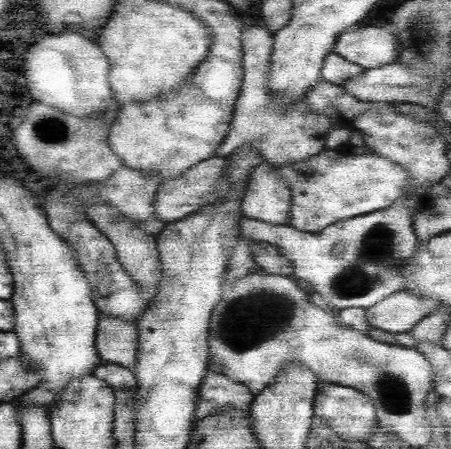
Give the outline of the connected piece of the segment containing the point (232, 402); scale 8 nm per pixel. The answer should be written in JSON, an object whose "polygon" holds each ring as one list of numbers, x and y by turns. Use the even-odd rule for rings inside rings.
{"polygon":[[206,373,202,385,198,387,198,403,194,407,194,415,198,419,212,417,216,409,224,407,234,407,234,409,244,409,244,405,252,405,256,399,256,393,246,389,240,381,234,381,228,375,220,373]]}

